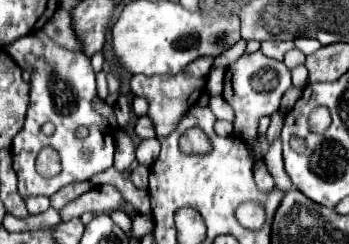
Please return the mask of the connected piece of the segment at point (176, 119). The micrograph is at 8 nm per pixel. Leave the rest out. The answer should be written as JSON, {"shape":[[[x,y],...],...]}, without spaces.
{"shape":[[[196,59],[184,71],[180,71],[180,75],[152,75],[152,77],[134,75],[130,79],[132,93],[148,99],[148,117],[158,137],[166,137],[168,133],[172,133],[178,127],[182,115],[198,101],[202,89],[206,87],[206,77],[210,73],[210,61],[212,59]]]}

